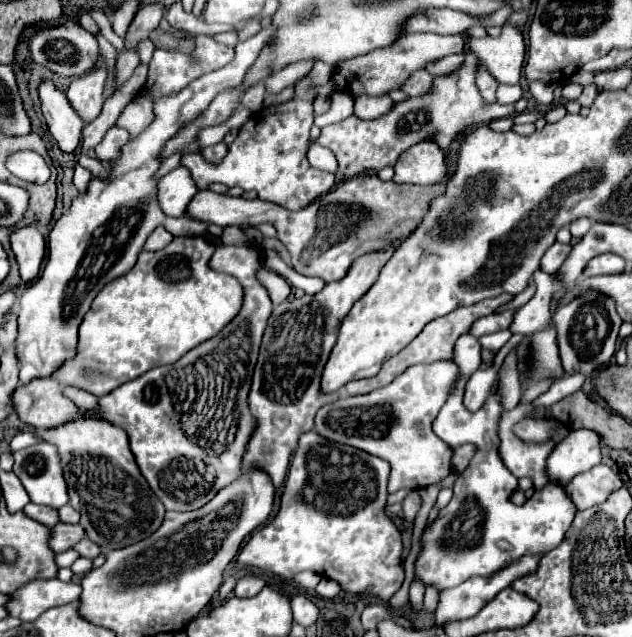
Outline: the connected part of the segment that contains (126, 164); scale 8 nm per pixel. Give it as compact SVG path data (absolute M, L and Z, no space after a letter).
M270 25L270 27L262 29L260 33L256 33L254 37L240 41L236 45L236 57L230 65L226 65L214 73L208 73L208 75L200 77L198 81L192 81L192 85L188 85L186 89L182 89L182 93L178 93L174 97L162 97L162 101L156 101L156 105L154 105L156 119L142 135L138 135L134 141L128 141L128 145L122 149L122 157L108 167L110 177L106 181L92 179L88 185L88 191L84 195L80 195L78 199L74 199L70 211L54 223L54 227L48 235L46 267L44 267L42 275L32 285L28 285L28 289L24 291L24 295L20 297L20 301L16 305L16 315L18 315L16 357L18 357L18 365L20 365L20 385L28 385L32 379L52 377L66 361L76 357L78 327L80 327L84 315L88 313L94 297L98 295L98 291L106 283L120 277L122 273L128 273L134 267L134 261L136 261L138 253L142 251L142 245L148 239L148 235L158 225L162 225L166 221L166 217L162 217L162 209L158 209L158 201L154 197L156 181L152 179L152 175L156 173L156 169L162 163L162 153L160 153L162 145L174 135L174 131L178 131L182 127L182 123L194 121L194 115L198 117L206 109L206 105L210 105L214 95L218 95L222 89L240 85L242 75L246 75L248 67L258 59L258 53L270 41L272 35L274 35L274 27Z

